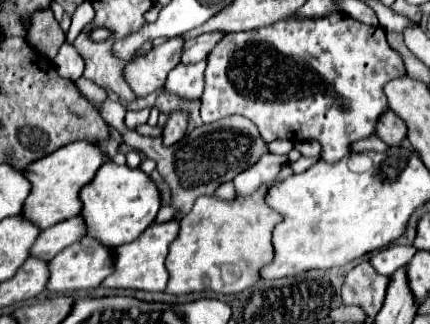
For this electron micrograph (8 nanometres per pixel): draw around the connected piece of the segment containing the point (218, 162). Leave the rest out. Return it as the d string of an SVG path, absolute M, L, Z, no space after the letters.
M107 99L97 109L101 111L101 117L111 127L123 133L123 139L129 147L143 151L149 159L157 163L157 171L161 173L163 181L171 189L171 207L175 209L175 221L181 221L181 217L191 211L199 195L213 195L221 183L231 181L235 175L253 167L265 153L269 153L269 147L265 139L261 139L257 127L247 117L241 117L241 115L231 115L227 119L219 119L215 123L195 127L179 143L171 147L163 147L161 137L141 137L137 131L127 129L123 125L125 111L127 111L123 103L115 99Z

